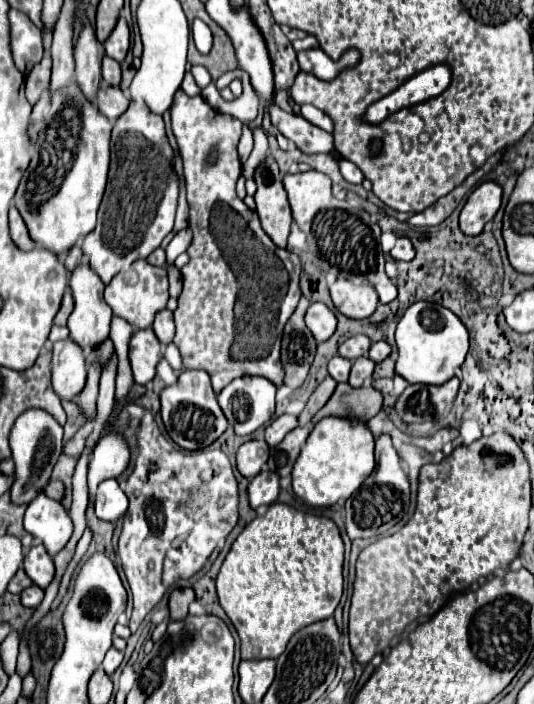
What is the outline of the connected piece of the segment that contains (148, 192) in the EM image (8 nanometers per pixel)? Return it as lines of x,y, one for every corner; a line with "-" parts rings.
131,102
127,112
115,122
111,130
111,170
109,170
107,190
99,208
97,226
83,240
83,254
105,284
119,270
133,264
133,260
147,258
155,248
159,248
163,238
173,230
177,192
179,192
179,180
173,168
173,150
165,134
163,116
153,114
143,102

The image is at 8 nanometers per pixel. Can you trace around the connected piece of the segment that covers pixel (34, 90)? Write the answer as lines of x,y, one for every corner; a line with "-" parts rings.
43,56
43,60
39,64
33,66
33,70
29,72
25,84
27,84
27,100
31,104
35,104
41,96
41,92
47,88
47,82
49,82
49,76
51,76
51,58
49,56

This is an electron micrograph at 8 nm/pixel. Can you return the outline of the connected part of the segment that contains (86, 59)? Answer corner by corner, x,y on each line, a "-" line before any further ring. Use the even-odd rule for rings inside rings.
87,20
75,44
75,80
79,80
79,86
89,100
95,100
95,94
101,84
101,60
97,44
99,42
95,36
95,28

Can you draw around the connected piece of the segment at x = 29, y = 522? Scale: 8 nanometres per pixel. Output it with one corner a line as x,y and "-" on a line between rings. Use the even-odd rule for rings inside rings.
39,492
25,512
25,530
39,538
47,552
55,556
69,542
73,534
73,522
57,500
45,496
45,492

